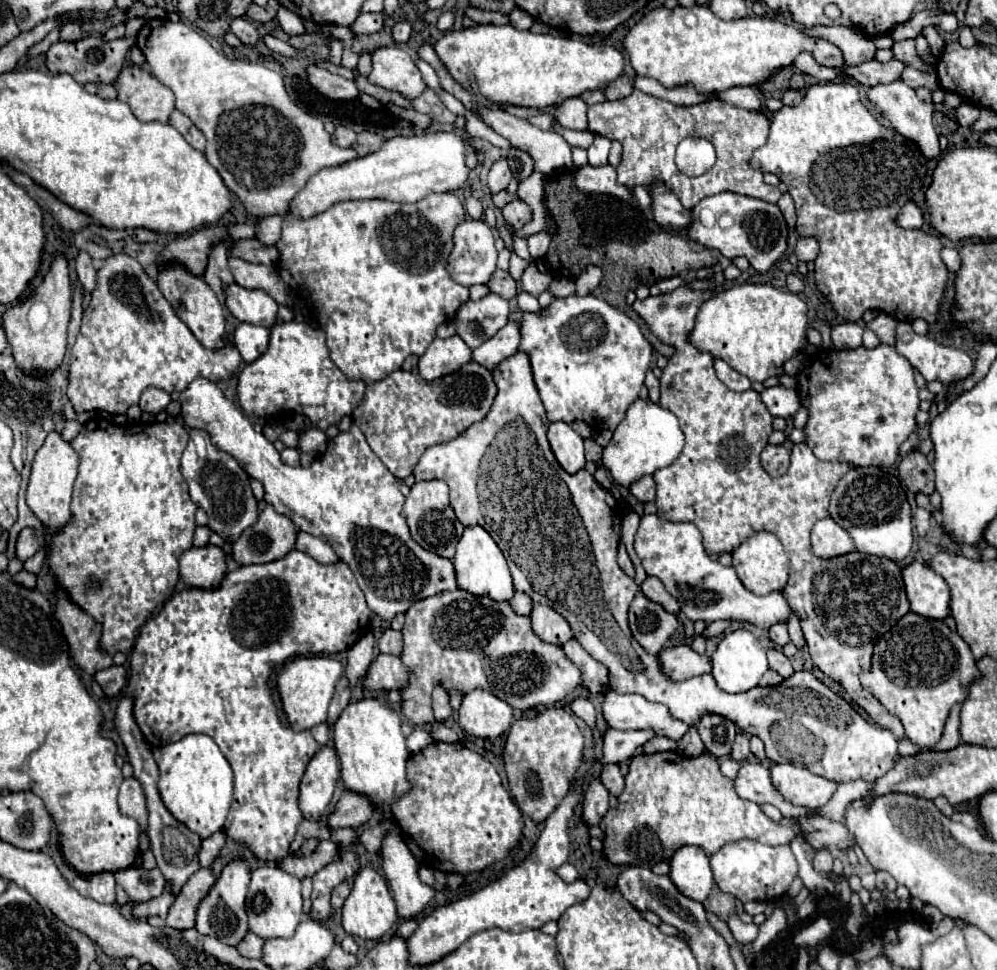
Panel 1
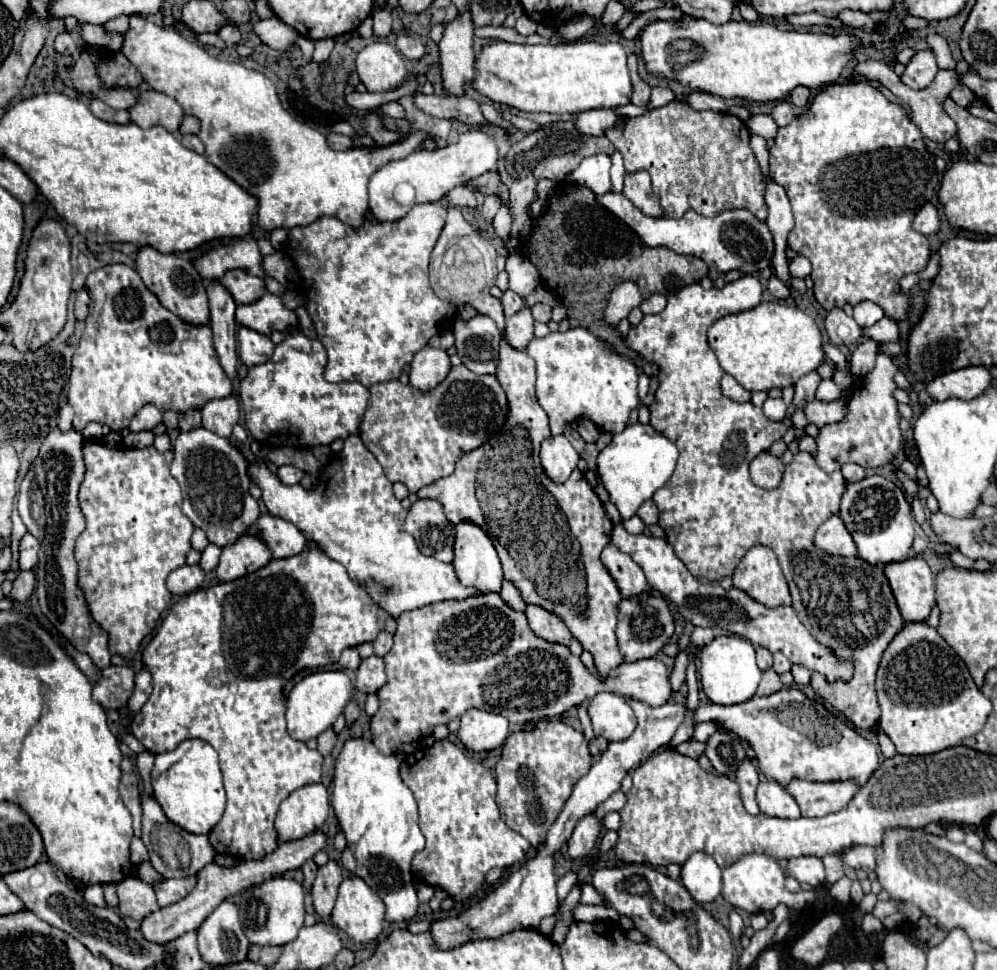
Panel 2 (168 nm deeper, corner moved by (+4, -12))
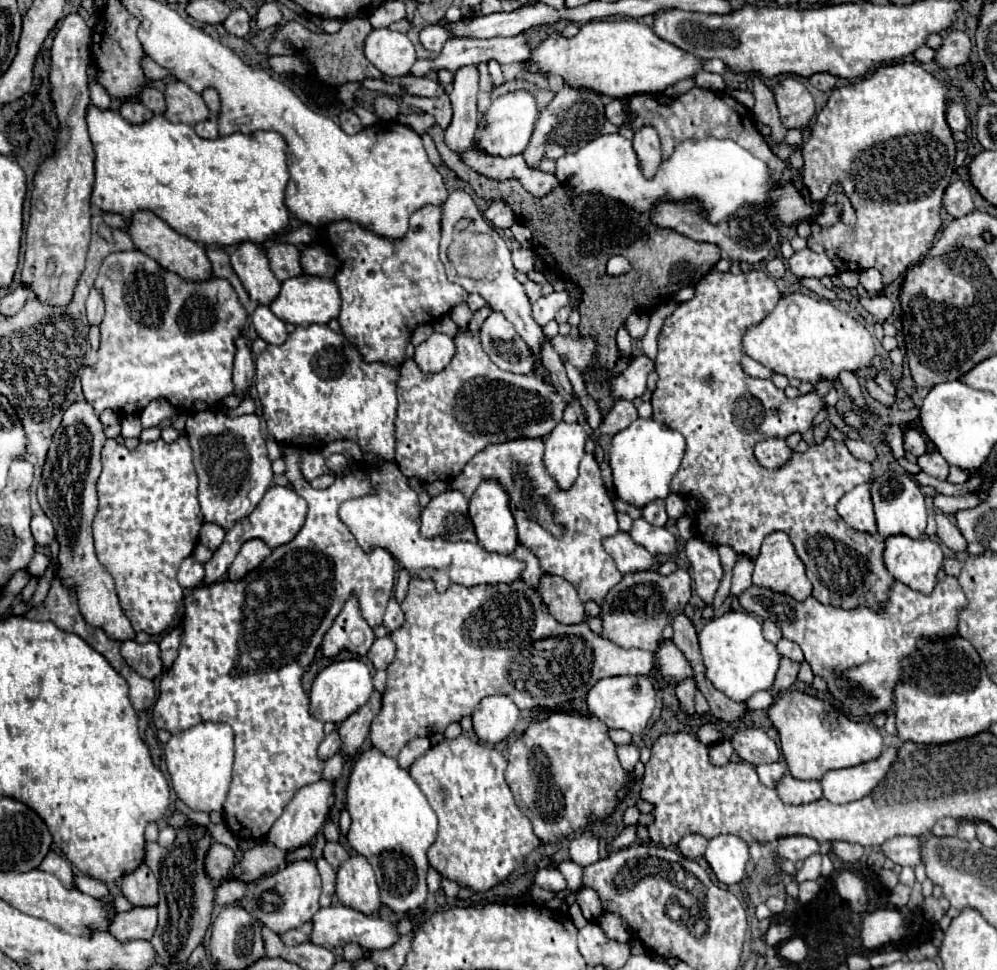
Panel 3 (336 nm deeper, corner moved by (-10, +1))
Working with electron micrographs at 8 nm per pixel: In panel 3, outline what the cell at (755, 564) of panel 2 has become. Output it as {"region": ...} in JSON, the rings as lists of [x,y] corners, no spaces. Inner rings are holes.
{"region":[[[773,532],[763,540],[761,554],[755,560],[755,572],[753,572],[753,584],[761,588],[769,588],[773,592],[787,594],[795,600],[805,600],[811,596],[811,582],[805,574],[805,564],[795,554],[795,546],[791,544],[789,536],[785,532]]]}

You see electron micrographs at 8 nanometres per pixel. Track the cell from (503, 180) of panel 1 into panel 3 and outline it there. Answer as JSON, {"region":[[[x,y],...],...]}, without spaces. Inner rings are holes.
{"region":[[[491,202],[489,208],[483,212],[483,216],[497,230],[507,230],[515,222],[515,216],[513,216],[509,204],[505,204],[505,202]]]}

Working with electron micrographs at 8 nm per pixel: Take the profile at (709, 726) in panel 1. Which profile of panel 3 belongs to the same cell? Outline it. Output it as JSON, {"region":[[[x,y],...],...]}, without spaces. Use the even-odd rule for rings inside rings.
{"region":[[[739,728],[731,744],[739,758],[753,766],[763,762],[777,762],[781,758],[777,744],[759,728]]]}

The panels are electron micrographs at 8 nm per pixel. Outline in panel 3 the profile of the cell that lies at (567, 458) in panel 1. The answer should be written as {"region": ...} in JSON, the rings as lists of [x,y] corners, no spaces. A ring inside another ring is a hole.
{"region":[[[559,422],[545,440],[545,470],[559,484],[561,490],[569,490],[577,478],[579,462],[585,454],[587,432],[581,424]]]}

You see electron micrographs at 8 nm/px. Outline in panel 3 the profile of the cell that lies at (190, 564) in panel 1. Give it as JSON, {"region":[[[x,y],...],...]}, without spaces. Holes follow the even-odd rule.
{"region":[[[185,558],[181,562],[181,568],[177,572],[177,580],[183,588],[197,588],[203,584],[203,578],[205,578],[205,568],[203,564],[199,564],[195,558]]]}

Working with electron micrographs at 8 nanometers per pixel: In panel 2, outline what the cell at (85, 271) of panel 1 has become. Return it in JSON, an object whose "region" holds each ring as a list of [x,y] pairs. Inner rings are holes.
{"region":[[[87,289],[77,291],[77,299],[75,299],[75,317],[77,317],[77,319],[85,319],[85,317],[87,317],[87,311],[89,311],[89,305],[91,305],[91,297],[89,297]]]}

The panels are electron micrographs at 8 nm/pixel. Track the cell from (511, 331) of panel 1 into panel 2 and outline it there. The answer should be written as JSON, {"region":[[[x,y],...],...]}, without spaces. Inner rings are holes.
{"region":[[[525,307],[519,313],[515,313],[513,317],[507,319],[505,323],[505,339],[507,343],[517,349],[523,351],[527,347],[527,343],[535,337],[533,335],[533,323],[535,319],[531,317],[531,311]]]}

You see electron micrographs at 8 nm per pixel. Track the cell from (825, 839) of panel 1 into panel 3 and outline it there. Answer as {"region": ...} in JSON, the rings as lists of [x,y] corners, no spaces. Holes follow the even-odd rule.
{"region":[[[899,836],[893,838],[891,842],[885,842],[881,846],[883,854],[891,858],[899,866],[919,866],[923,862],[923,852],[921,852],[923,838],[911,838],[911,836]]]}

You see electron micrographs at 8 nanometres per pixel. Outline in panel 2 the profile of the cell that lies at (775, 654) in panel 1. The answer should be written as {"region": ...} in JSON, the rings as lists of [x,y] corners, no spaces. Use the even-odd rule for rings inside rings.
{"region":[[[757,647],[757,665],[761,671],[767,671],[773,667],[773,659],[771,659],[771,653],[763,647]]]}

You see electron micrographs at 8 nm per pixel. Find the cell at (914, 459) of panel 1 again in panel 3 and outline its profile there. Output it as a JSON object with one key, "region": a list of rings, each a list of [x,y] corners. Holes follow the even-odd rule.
{"region":[[[911,428],[903,438],[903,448],[905,448],[905,452],[909,452],[913,456],[921,456],[921,454],[925,454],[925,440],[921,438],[921,434],[917,430]]]}

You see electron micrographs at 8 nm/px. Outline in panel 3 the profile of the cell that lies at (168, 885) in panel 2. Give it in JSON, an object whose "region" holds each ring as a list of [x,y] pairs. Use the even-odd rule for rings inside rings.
{"region":[[[215,842],[209,852],[207,852],[207,860],[205,860],[205,870],[207,870],[207,876],[213,880],[213,882],[219,882],[223,880],[231,868],[235,866],[235,854],[229,846],[225,844],[219,844]]]}

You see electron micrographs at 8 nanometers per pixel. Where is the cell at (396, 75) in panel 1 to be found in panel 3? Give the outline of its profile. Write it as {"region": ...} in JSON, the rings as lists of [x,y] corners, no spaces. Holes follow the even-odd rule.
{"region":[[[373,28],[363,42],[365,58],[385,76],[405,76],[415,64],[415,48],[411,40],[389,28]]]}

